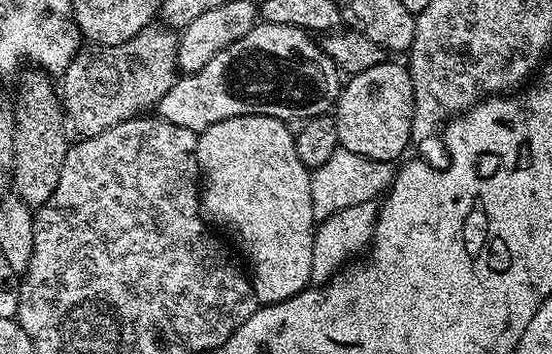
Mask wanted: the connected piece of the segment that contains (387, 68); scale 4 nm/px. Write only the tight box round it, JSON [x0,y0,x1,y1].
[335,62,414,161]

